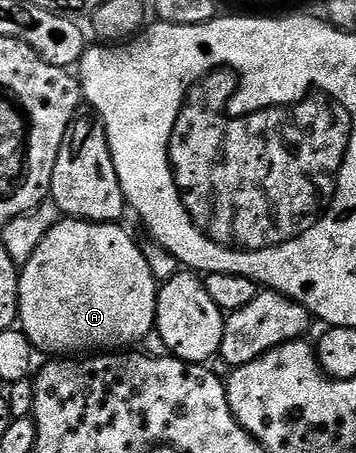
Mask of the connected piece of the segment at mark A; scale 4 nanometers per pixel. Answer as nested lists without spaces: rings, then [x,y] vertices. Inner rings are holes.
[[[59,219],[56,227],[44,235],[40,245],[36,247],[36,253],[32,259],[28,259],[26,265],[21,266],[18,274],[18,321],[26,338],[34,344],[39,354],[46,355],[86,355],[91,351],[118,351],[123,347],[137,346],[146,335],[154,333],[158,319],[158,291],[160,282],[152,275],[148,268],[148,259],[144,259],[142,245],[134,242],[128,234],[122,230],[123,226],[118,223],[101,225],[95,221],[79,221],[77,219]]]

